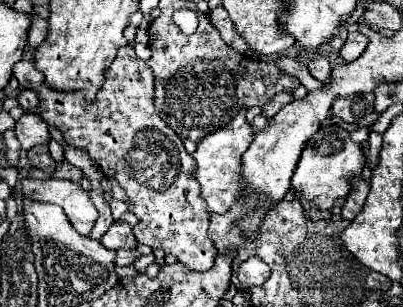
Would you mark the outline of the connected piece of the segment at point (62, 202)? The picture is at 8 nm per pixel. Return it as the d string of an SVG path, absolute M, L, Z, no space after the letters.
M23 179L21 193L35 201L55 203L65 209L69 221L81 235L89 235L99 213L79 183L69 179Z

